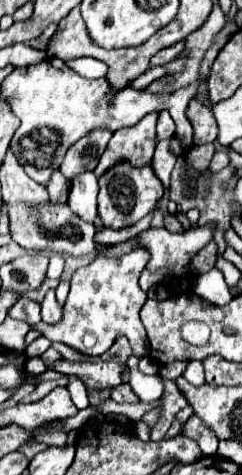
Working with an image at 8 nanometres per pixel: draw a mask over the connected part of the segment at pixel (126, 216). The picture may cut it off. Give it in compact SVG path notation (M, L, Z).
M122 161L120 165L112 165L112 169L108 169L108 173L104 173L104 177L98 179L98 185L100 185L98 215L104 227L110 229L122 229L134 225L138 219L148 215L156 207L158 199L162 199L164 195L164 185L156 177L152 165L134 167L134 165L124 165Z

